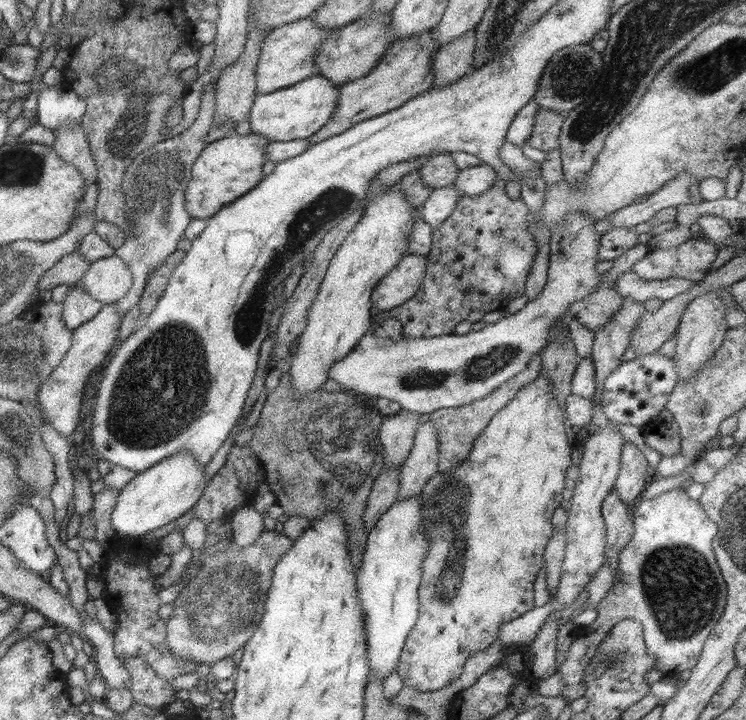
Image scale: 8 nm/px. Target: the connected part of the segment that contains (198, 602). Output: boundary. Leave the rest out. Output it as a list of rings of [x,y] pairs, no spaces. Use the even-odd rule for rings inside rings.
[[[263,529],[259,537],[243,549],[237,549],[230,540],[225,551],[215,556],[201,554],[195,574],[172,601],[173,611],[165,625],[165,642],[171,656],[211,666],[239,650],[263,616],[273,568],[292,544],[293,540],[282,533]]]

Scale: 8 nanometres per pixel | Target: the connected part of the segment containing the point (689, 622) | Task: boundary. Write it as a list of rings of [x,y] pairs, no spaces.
[[[677,487],[651,499],[639,499],[631,507],[631,511],[633,512],[633,536],[629,538],[625,548],[621,548],[621,552],[617,554],[617,574],[613,577],[612,585],[595,607],[595,620],[582,629],[575,626],[571,644],[565,652],[559,670],[556,671],[563,682],[560,696],[565,703],[574,701],[583,694],[583,690],[577,690],[577,687],[584,681],[584,673],[587,671],[591,657],[599,641],[619,621],[623,619],[639,621],[647,653],[657,657],[654,670],[667,674],[693,668],[701,654],[703,643],[723,614],[727,601],[727,586],[719,574],[719,568],[715,564],[715,556],[711,550],[711,538],[715,536],[717,526],[703,512],[697,500],[691,499],[684,489]]]

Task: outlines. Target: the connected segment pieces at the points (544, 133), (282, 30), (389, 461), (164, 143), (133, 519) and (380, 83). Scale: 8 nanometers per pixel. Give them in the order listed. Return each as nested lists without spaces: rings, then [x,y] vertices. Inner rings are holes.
[[[539,107],[535,113],[533,129],[525,140],[525,144],[544,153],[559,148],[560,130],[564,117],[564,114]]]
[[[310,16],[267,31],[267,37],[263,37],[261,41],[261,53],[255,63],[256,94],[269,94],[317,74],[313,51],[329,35],[329,31],[333,29],[319,28]]]
[[[403,409],[396,414],[382,417],[378,432],[383,446],[383,468],[397,469],[406,460],[419,426],[417,417],[417,412]]]
[[[206,85],[203,86],[203,92],[200,96],[199,109],[197,117],[193,123],[179,134],[172,138],[166,138],[155,145],[140,152],[134,159],[125,167],[123,179],[121,179],[120,190],[122,193],[122,202],[124,205],[124,216],[127,223],[130,223],[130,228],[126,230],[126,235],[119,248],[114,250],[114,256],[118,257],[123,265],[126,265],[128,272],[131,273],[131,287],[129,291],[123,295],[123,298],[115,301],[117,306],[117,314],[123,316],[131,306],[140,301],[143,286],[147,282],[147,276],[155,271],[163,264],[163,262],[172,254],[177,252],[177,242],[183,238],[184,231],[187,229],[188,223],[192,220],[184,210],[183,200],[184,193],[191,179],[191,165],[197,159],[197,155],[205,147],[205,136],[211,127],[213,121],[213,111],[215,111],[215,87]]]
[[[177,452],[148,470],[133,475],[117,495],[110,514],[111,528],[123,536],[143,536],[145,532],[173,524],[193,507],[205,491],[207,481],[203,470],[189,452]]]
[[[423,30],[414,36],[393,39],[371,71],[361,78],[339,86],[337,105],[335,105],[331,117],[327,119],[323,127],[306,138],[309,145],[331,138],[357,122],[389,112],[389,110],[401,106],[403,102],[407,102],[409,98],[431,88],[433,76],[429,74],[429,71],[431,71],[431,63],[433,63],[437,48],[439,46],[433,42],[431,30]]]

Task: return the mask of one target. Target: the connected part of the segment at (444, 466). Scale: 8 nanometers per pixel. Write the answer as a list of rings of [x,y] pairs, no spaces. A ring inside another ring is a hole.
[[[535,353],[535,355],[531,355],[531,359],[527,361],[525,369],[507,379],[503,384],[495,387],[487,397],[479,398],[466,405],[458,406],[457,408],[434,410],[428,421],[431,422],[431,424],[435,426],[435,430],[437,430],[437,471],[447,473],[453,466],[460,464],[464,458],[467,457],[467,453],[469,453],[475,437],[477,437],[477,435],[485,429],[487,423],[489,423],[489,419],[517,394],[521,386],[533,382],[533,380],[537,378],[541,367],[541,357],[539,357],[539,353]]]

